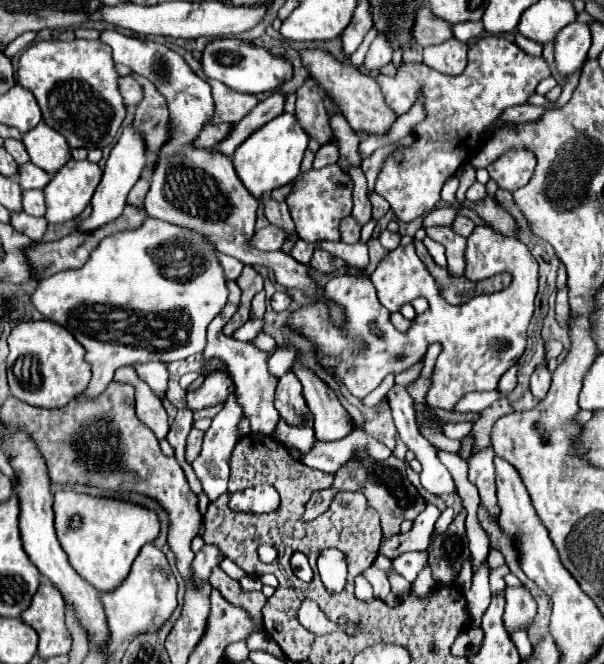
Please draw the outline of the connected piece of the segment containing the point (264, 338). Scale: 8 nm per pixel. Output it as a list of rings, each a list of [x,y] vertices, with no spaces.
[[[264,332],[256,334],[256,338],[252,340],[252,344],[254,344],[256,348],[260,348],[260,350],[272,350],[272,348],[276,348],[276,342],[272,340],[272,336],[268,336],[268,334],[264,334]]]

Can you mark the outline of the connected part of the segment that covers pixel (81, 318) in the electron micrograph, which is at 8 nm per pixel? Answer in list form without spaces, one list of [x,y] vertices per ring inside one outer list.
[[[150,216],[136,230],[124,230],[104,238],[92,250],[90,260],[82,268],[64,270],[40,280],[32,294],[36,310],[48,320],[64,326],[86,348],[86,360],[92,364],[92,380],[80,396],[90,400],[98,398],[106,390],[120,366],[152,360],[176,362],[192,354],[202,354],[206,346],[206,328],[214,316],[220,314],[226,298],[226,276],[214,244],[194,230]]]

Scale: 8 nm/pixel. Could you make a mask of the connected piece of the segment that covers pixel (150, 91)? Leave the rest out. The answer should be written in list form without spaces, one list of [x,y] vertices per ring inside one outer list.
[[[132,74],[132,76],[144,88],[144,100],[138,104],[132,124],[136,126],[138,132],[142,132],[146,152],[156,154],[170,140],[168,104],[166,104],[166,98],[146,78],[140,78],[136,74]]]

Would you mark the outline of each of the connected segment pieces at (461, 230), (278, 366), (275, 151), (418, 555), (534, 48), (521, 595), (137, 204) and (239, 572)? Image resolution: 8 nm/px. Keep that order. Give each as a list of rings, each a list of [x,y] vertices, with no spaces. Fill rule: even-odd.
[[[458,214],[458,216],[456,216],[456,220],[454,220],[454,226],[452,226],[452,228],[456,230],[456,234],[460,234],[460,236],[468,238],[468,236],[472,234],[472,230],[474,230],[474,222],[472,222],[470,218],[466,218],[466,216]]]
[[[284,346],[284,348],[276,348],[274,356],[268,360],[268,368],[270,368],[270,374],[280,378],[284,372],[290,370],[292,366],[292,360],[294,360],[294,350],[290,346]]]
[[[280,114],[276,120],[270,120],[262,128],[258,128],[248,140],[244,140],[232,156],[234,168],[242,184],[250,194],[260,198],[264,192],[272,192],[284,184],[290,184],[300,174],[300,162],[308,148],[308,134],[298,124],[294,114]]]
[[[406,552],[392,560],[392,568],[396,574],[404,576],[408,582],[413,583],[420,570],[424,570],[428,560],[428,552]]]
[[[516,32],[516,44],[526,52],[526,54],[532,54],[532,56],[540,56],[542,54],[542,46],[526,36],[522,36],[520,32]]]
[[[506,588],[506,610],[502,616],[504,628],[510,634],[518,630],[528,630],[536,616],[536,602],[532,594],[522,588]]]
[[[142,176],[142,178],[134,184],[134,188],[130,190],[130,194],[128,194],[128,204],[134,206],[134,208],[138,208],[138,210],[142,210],[142,200],[144,200],[146,192],[148,192],[148,178]]]
[[[224,558],[224,560],[220,562],[220,568],[222,568],[222,570],[224,570],[232,580],[236,580],[236,582],[238,582],[240,578],[246,576],[246,572],[244,572],[242,568],[238,568],[238,566],[236,566],[232,560],[228,560],[228,558]]]

